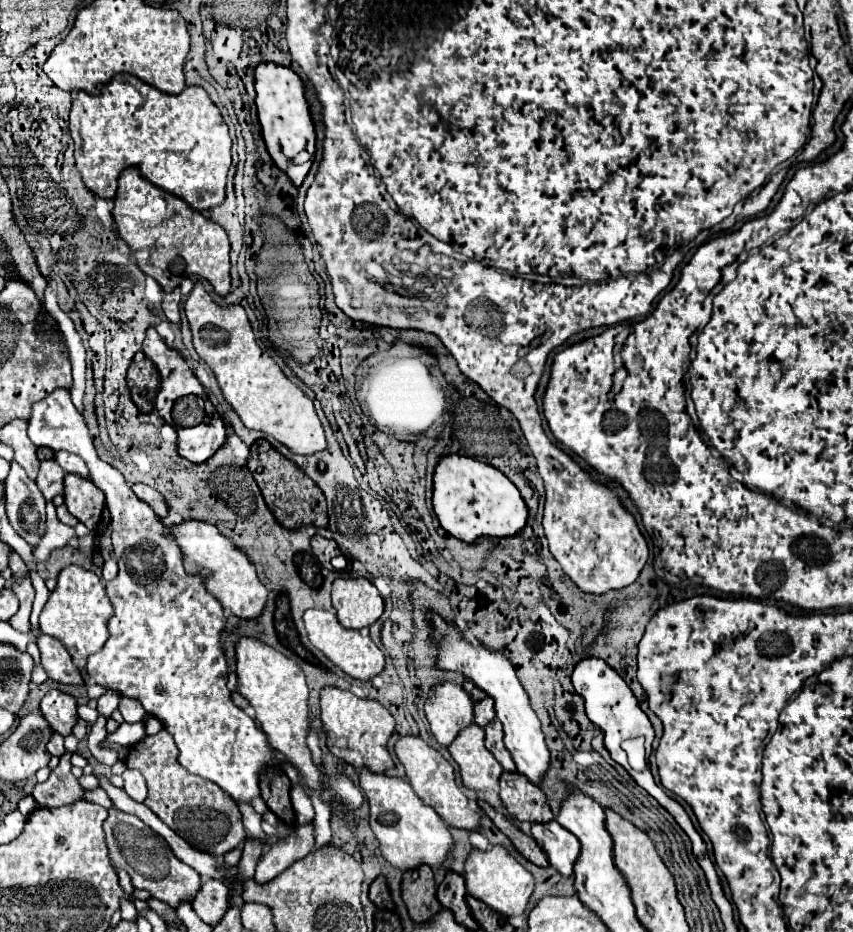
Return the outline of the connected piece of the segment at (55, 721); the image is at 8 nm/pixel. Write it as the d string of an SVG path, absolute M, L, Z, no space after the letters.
M48 690L48 694L42 698L40 710L56 732L60 732L62 736L68 736L72 732L72 726L78 718L74 696L64 694L60 690Z

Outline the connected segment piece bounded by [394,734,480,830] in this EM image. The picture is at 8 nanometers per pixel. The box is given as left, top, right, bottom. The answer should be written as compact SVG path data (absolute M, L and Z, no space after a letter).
M412 734L402 736L396 742L394 750L396 750L396 756L398 756L400 764L404 766L406 776L410 780L410 786L414 788L418 798L422 802L430 804L448 826L466 828L466 830L478 830L480 828L480 816L468 808L468 798L456 786L454 768L450 766L450 762L438 750L428 746L420 736L412 736Z

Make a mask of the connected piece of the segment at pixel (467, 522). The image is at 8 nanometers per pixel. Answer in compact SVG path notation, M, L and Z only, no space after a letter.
M458 454L442 456L434 468L434 512L440 526L464 540L474 542L478 536L512 536L520 532L528 518L528 508L518 488L494 466Z

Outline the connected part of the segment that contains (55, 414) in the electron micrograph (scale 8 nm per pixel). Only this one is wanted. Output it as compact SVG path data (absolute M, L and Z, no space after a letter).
M66 388L54 390L50 396L32 406L28 436L36 446L78 454L90 470L90 480L106 494L106 506L110 510L110 524L114 530L112 544L120 572L106 584L106 594L114 608L114 614L108 620L110 638L100 652L88 658L88 676L96 684L112 688L122 696L140 700L148 714L164 722L166 730L174 736L174 742L180 750L178 762L190 774L218 784L226 794L234 798L234 802L252 804L254 798L260 798L262 774L268 768L282 772L288 762L276 756L276 750L268 744L268 736L262 732L262 728L258 728L258 724L230 700L230 690L226 688L228 666L220 646L220 630L226 624L222 604L206 592L200 576L188 576L184 572L182 552L172 538L166 538L168 530L162 526L160 518L148 504L136 498L136 494L128 488L124 476L98 456L84 416L72 404L70 392Z

